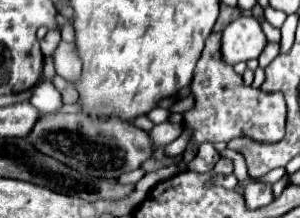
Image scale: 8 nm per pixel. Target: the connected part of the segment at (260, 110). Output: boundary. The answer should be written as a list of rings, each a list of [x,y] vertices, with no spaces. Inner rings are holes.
[[[212,33],[206,39],[206,47],[196,65],[190,89],[196,97],[194,109],[184,113],[184,125],[194,131],[190,143],[228,143],[230,139],[234,139],[234,135],[248,135],[258,143],[276,143],[284,137],[284,97],[280,93],[268,95],[260,89],[252,89],[244,85],[242,77],[236,75],[232,67],[224,67],[224,63],[220,63],[220,33]]]

